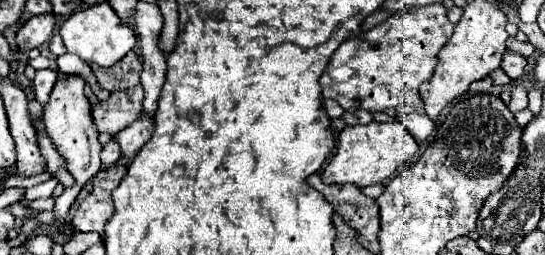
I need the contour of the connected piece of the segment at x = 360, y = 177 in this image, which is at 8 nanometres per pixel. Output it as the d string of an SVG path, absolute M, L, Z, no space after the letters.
M370 122L364 126L346 126L338 136L336 154L330 158L322 172L322 182L326 184L356 184L360 188L378 184L394 176L410 158L418 152L418 142L410 130L400 122Z

